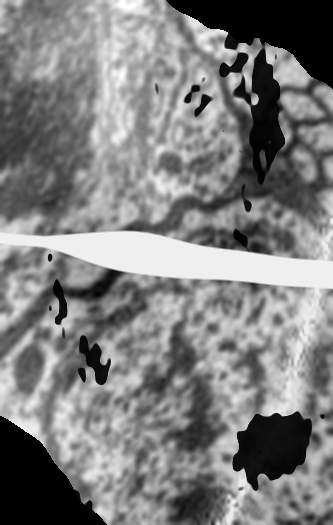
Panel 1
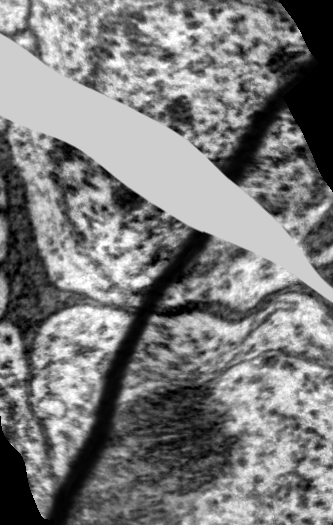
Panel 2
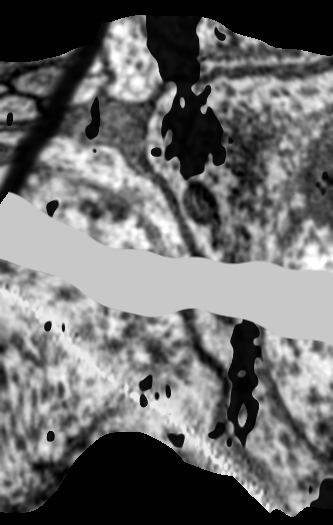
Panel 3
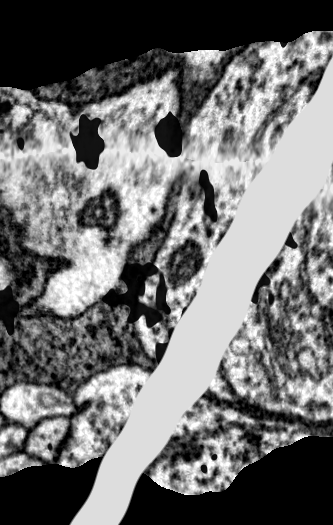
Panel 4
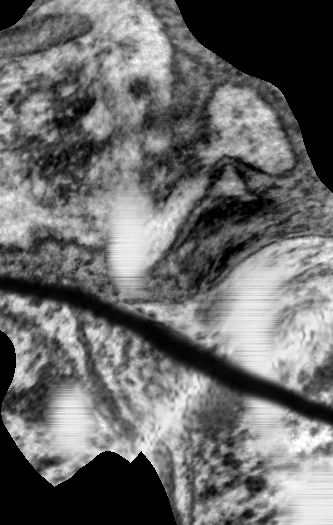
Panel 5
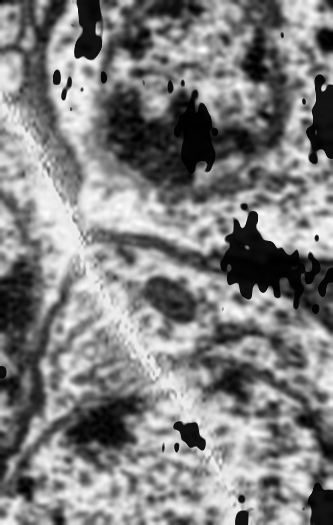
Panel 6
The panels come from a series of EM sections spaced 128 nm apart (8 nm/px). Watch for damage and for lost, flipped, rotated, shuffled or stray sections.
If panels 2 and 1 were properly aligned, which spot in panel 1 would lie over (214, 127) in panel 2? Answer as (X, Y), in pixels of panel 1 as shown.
(228, 398)

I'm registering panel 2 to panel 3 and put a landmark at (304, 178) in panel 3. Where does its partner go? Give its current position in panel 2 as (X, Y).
(131, 409)

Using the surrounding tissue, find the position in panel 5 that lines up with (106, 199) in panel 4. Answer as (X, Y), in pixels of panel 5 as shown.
(159, 235)

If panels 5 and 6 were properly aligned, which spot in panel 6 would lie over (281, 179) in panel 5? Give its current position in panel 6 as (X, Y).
(323, 243)

